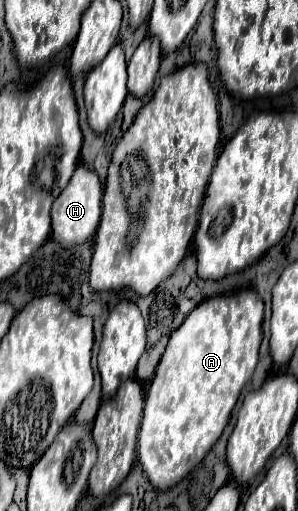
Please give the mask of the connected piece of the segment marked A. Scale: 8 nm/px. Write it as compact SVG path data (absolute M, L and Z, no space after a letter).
M243 290L237 294L207 298L171 334L171 340L157 366L155 378L149 386L137 440L137 456L153 488L169 490L175 484L179 484L179 480L183 480L219 440L221 432L229 422L231 410L239 400L241 388L249 382L249 378L255 372L261 344L261 322L263 300L253 290Z

